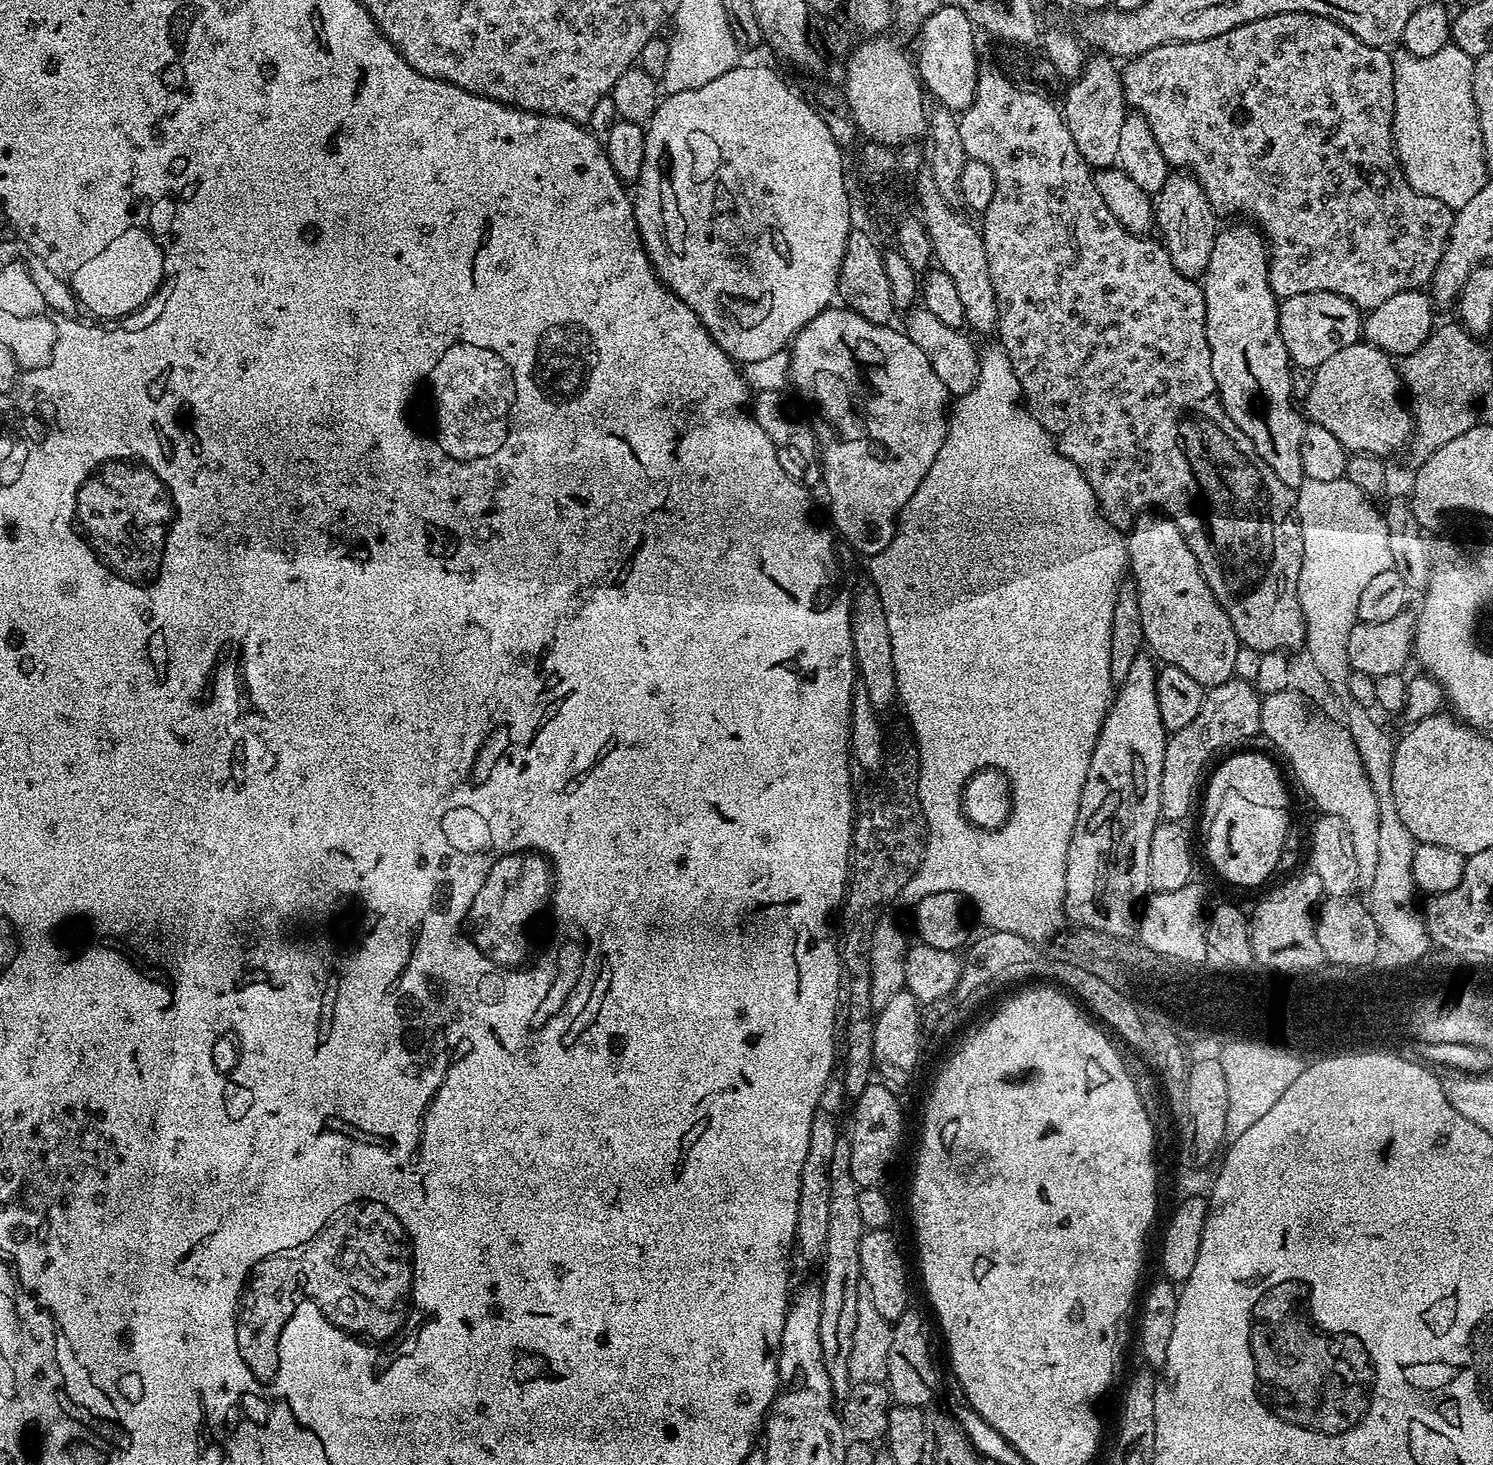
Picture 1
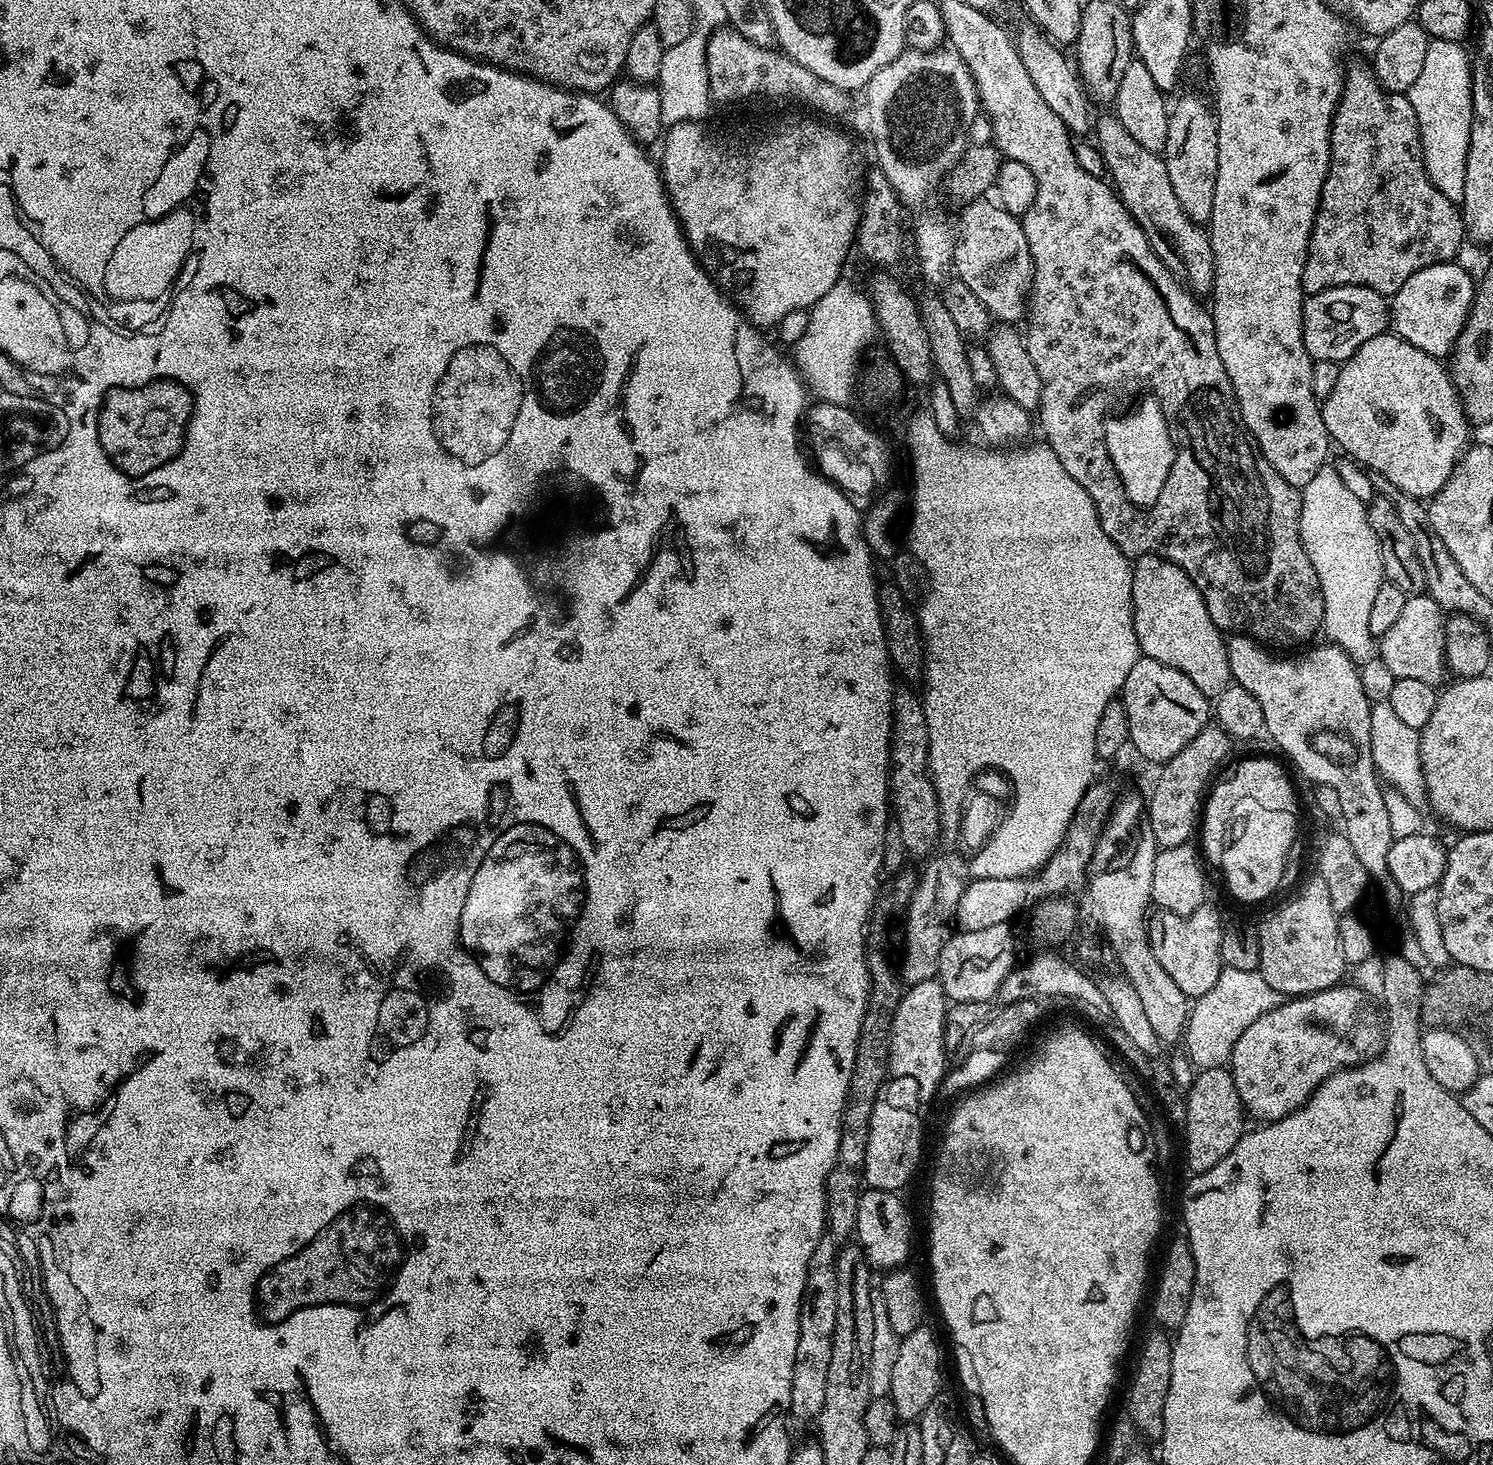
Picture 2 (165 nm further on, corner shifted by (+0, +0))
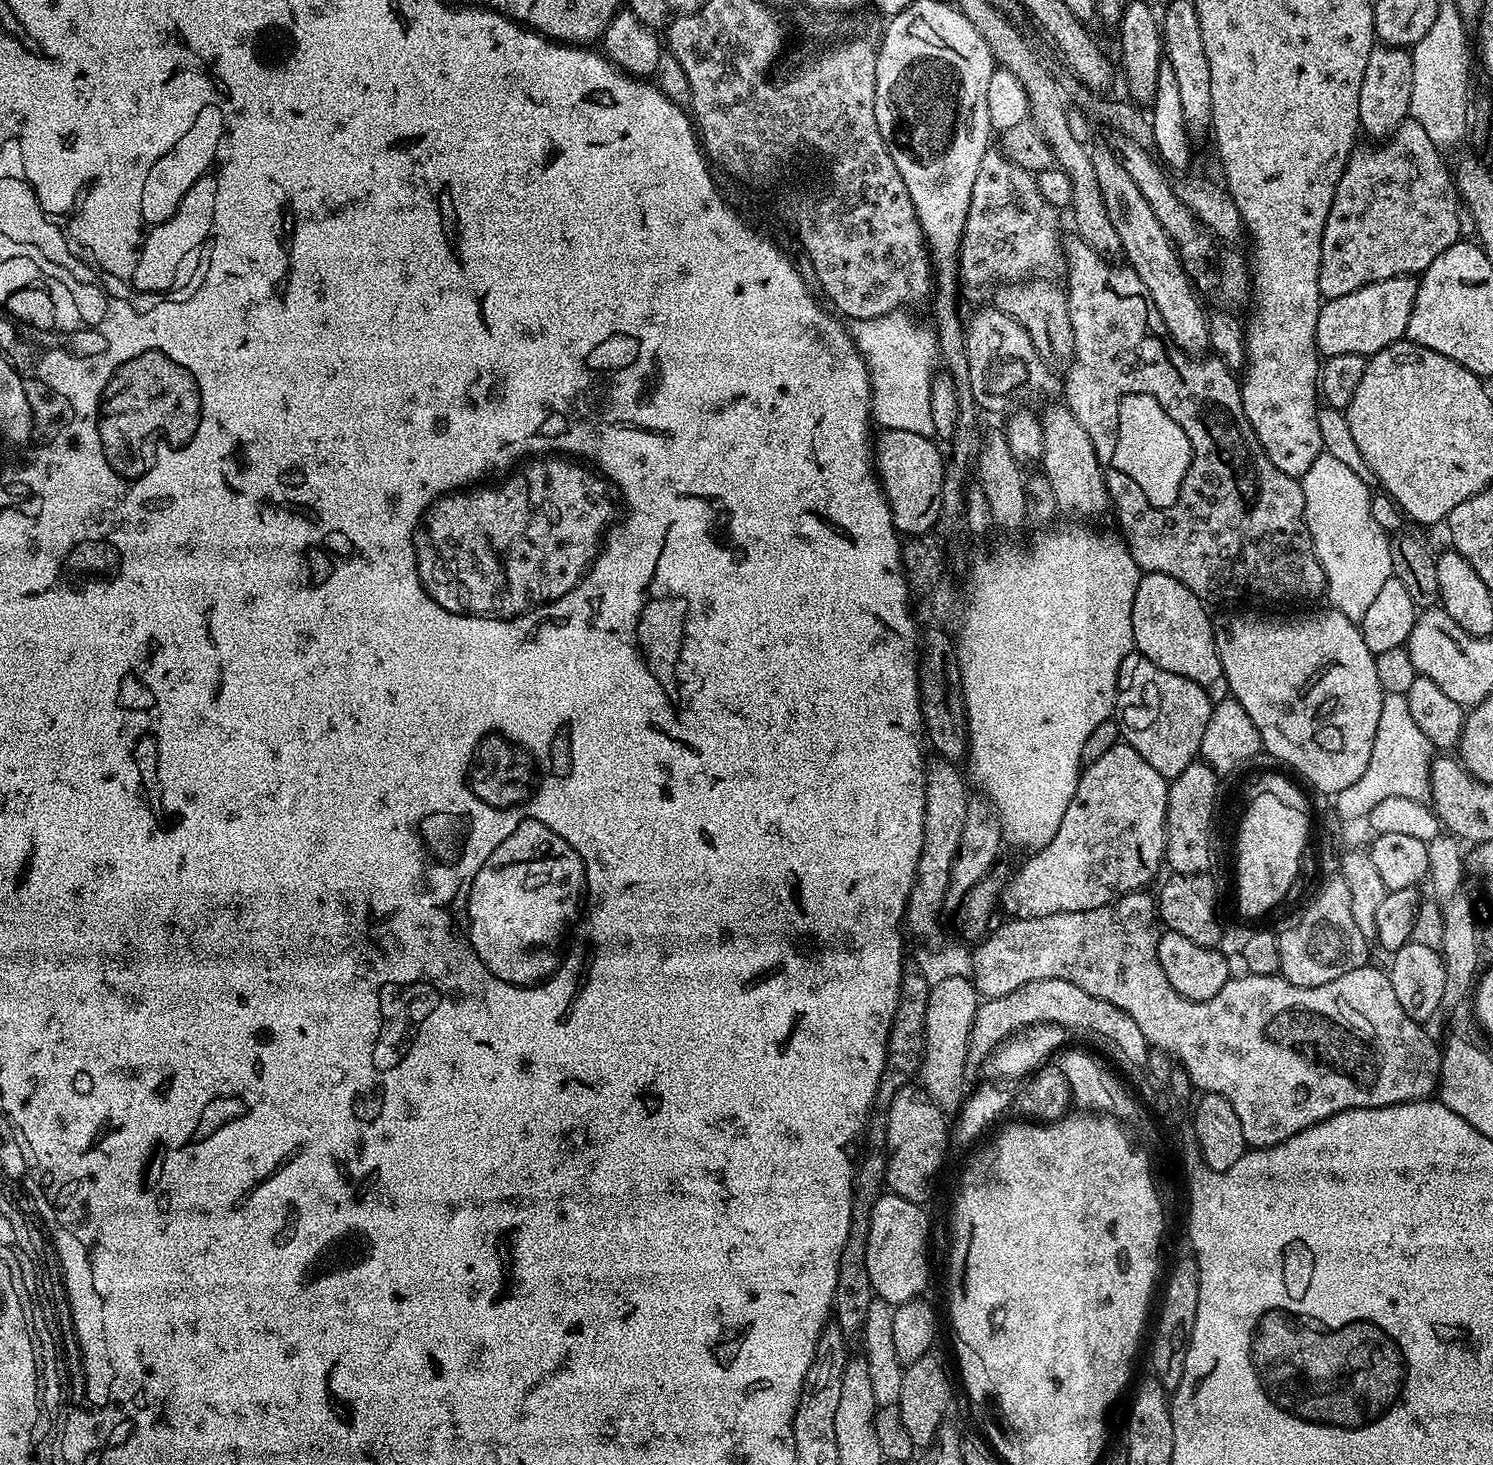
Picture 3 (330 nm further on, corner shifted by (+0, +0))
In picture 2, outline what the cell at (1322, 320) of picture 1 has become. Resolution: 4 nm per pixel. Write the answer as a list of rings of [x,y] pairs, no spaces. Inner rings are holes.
[[[1347,284],[1311,293],[1304,302],[1304,341],[1313,361],[1349,360],[1358,346],[1362,346],[1362,342],[1370,342],[1370,338],[1385,332],[1389,324],[1389,301],[1373,288]]]

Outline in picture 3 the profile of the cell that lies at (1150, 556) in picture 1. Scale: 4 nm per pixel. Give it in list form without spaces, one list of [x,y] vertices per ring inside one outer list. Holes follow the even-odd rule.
[[[1161,572],[1143,573],[1134,594],[1132,643],[1135,651],[1150,658],[1154,666],[1162,666],[1162,670],[1170,670],[1170,674],[1198,682],[1213,702],[1219,702],[1229,695],[1229,690],[1214,642],[1212,616],[1207,610],[1205,601],[1178,582],[1178,578],[1170,578],[1170,574]]]

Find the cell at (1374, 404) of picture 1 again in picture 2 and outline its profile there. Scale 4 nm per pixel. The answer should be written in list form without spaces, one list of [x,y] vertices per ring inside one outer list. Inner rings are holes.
[[[1385,330],[1382,334],[1370,338],[1370,342],[1362,342],[1362,346],[1358,346],[1356,353],[1349,360],[1340,364],[1338,383],[1334,386],[1334,390],[1330,390],[1330,394],[1320,405],[1320,413],[1326,422],[1326,430],[1333,445],[1340,444],[1344,454],[1347,454],[1357,464],[1367,469],[1368,472],[1377,471],[1380,474],[1384,474],[1398,490],[1415,496],[1421,502],[1436,496],[1438,490],[1442,490],[1442,486],[1446,486],[1454,466],[1460,461],[1460,457],[1464,455],[1470,444],[1470,439],[1468,440],[1470,421],[1467,414],[1464,413],[1463,399],[1460,391],[1456,388],[1456,381],[1452,379],[1449,369],[1445,365],[1443,368],[1440,364],[1443,363],[1437,357],[1426,354],[1426,350],[1418,350],[1418,346],[1410,346],[1410,342],[1406,342],[1402,337]]]

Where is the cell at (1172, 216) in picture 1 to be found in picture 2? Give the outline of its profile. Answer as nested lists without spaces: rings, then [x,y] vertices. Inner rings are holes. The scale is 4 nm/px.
[[[1184,96],[1175,105],[1171,105],[1168,114],[1168,141],[1162,153],[1166,162],[1166,170],[1170,174],[1170,184],[1174,186],[1174,194],[1178,194],[1178,202],[1182,202],[1182,210],[1197,222],[1208,222],[1212,219],[1214,206],[1214,182],[1218,174],[1218,130],[1216,129],[1216,113],[1213,105],[1208,104],[1200,96]]]

